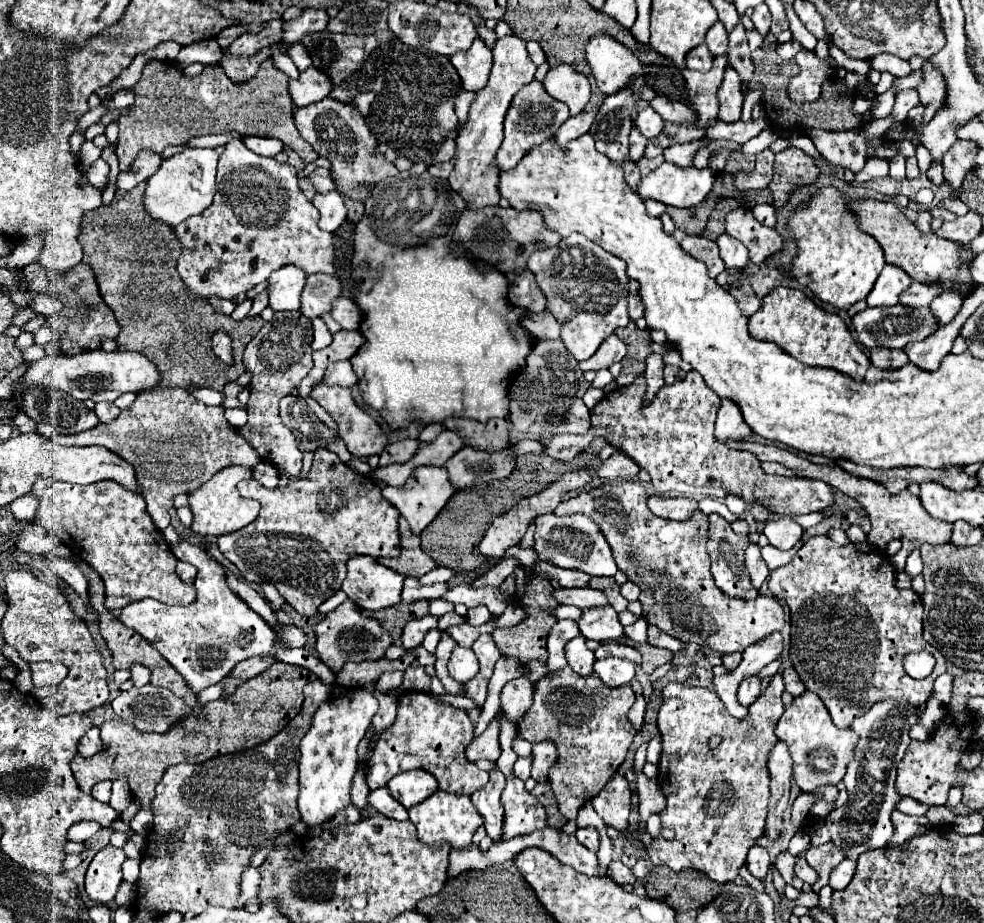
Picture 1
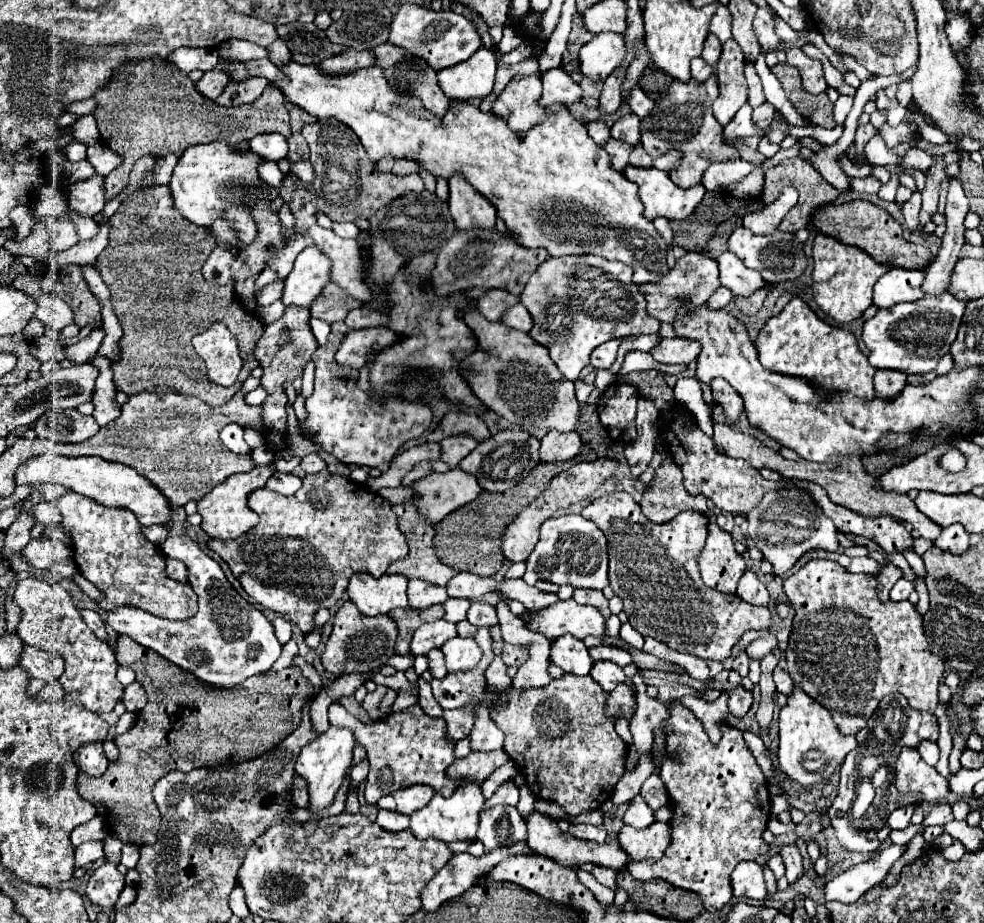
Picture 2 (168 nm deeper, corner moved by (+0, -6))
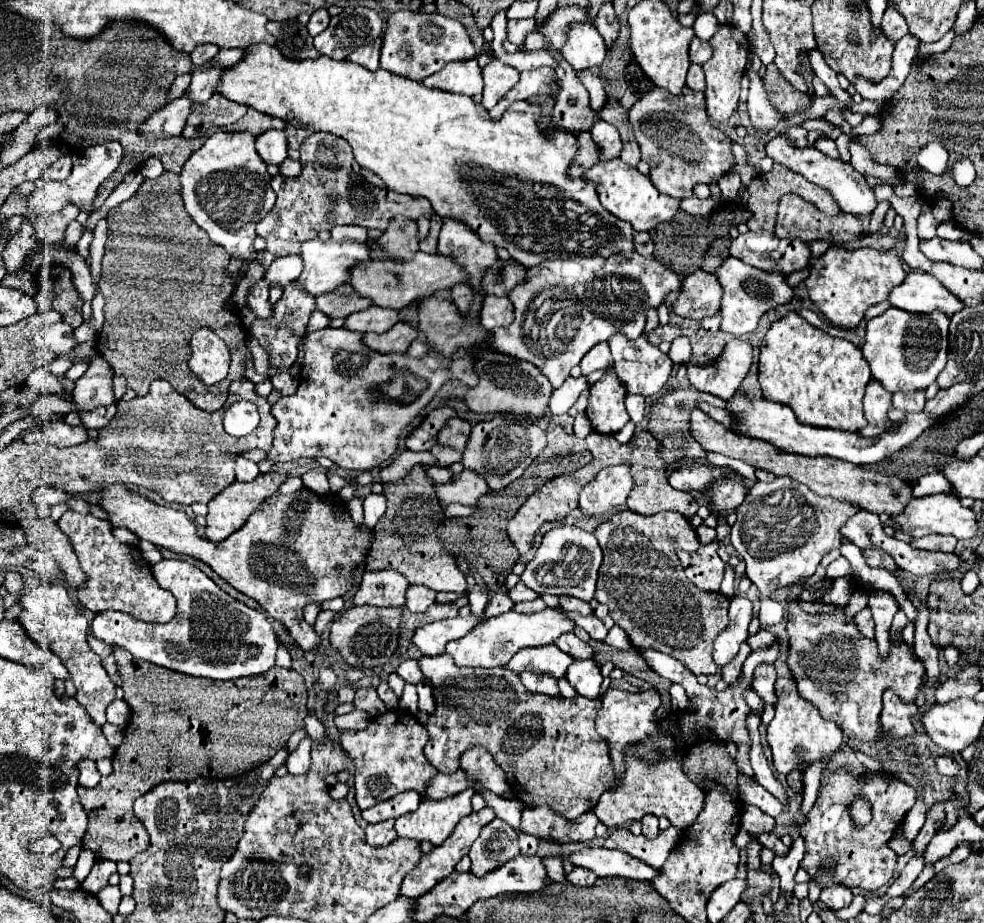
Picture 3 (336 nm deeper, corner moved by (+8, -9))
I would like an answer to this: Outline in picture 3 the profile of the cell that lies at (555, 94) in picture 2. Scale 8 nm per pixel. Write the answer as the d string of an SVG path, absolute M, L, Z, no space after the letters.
M542 67L536 71L522 71L518 85L490 111L492 117L502 117L502 113L516 101L532 97L554 97L560 89L560 81L552 67Z

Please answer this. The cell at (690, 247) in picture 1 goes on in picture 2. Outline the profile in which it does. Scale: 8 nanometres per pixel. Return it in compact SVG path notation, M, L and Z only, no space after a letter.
M688 252L684 258L676 262L672 272L667 272L657 282L641 285L639 290L648 302L648 314L658 318L660 322L672 324L686 300L690 300L690 306L702 306L718 290L718 286L720 286L720 280L718 280L716 260L708 258L706 254Z

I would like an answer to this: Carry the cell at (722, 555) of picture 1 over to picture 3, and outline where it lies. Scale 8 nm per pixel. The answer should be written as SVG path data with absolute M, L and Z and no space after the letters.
M718 539L700 545L698 551L678 551L686 577L702 591L718 591L724 575L724 561L718 555Z

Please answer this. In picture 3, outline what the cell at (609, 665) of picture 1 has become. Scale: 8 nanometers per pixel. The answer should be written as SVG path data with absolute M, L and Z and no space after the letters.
M586 659L586 661L574 661L574 665L570 665L566 679L570 681L570 685L584 697L592 697L598 699L600 697L600 689L602 689L602 673L600 673L600 665L594 659Z

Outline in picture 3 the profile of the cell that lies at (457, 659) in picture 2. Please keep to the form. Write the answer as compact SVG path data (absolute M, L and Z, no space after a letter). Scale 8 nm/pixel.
M546 607L540 613L514 613L514 611L508 611L504 615L492 617L488 621L476 625L466 637L446 643L444 653L448 653L458 667L502 667L520 649L554 643L560 635L570 633L574 627L576 627L576 623L560 609Z

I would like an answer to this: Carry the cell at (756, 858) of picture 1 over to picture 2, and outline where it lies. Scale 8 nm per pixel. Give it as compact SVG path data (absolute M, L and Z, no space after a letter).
M740 862L734 868L732 880L732 896L736 900L764 900L766 884L762 876L762 866L756 862Z

